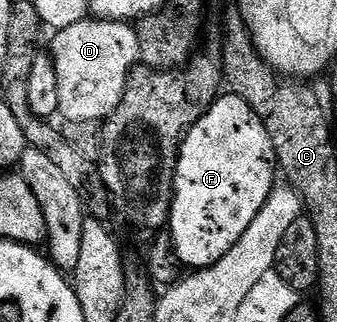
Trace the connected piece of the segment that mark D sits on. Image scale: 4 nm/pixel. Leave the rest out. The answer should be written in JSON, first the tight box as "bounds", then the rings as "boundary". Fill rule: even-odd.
{"bounds":[51,17,141,121],"boundary":[[[86,17],[52,36],[51,58],[59,79],[59,115],[62,120],[95,121],[109,118],[119,105],[129,74],[141,58],[136,26],[129,21]]]}

